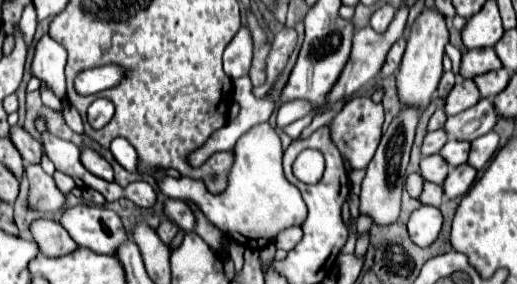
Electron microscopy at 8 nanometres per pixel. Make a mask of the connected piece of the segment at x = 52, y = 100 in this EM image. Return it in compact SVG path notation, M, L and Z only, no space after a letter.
M42 82L42 86L40 86L40 92L42 92L42 102L46 104L46 106L50 106L52 110L62 110L62 102L60 102L60 98Z

